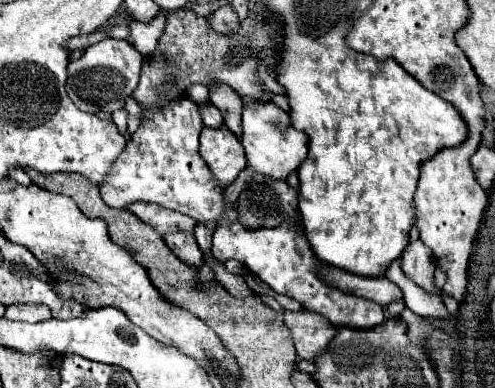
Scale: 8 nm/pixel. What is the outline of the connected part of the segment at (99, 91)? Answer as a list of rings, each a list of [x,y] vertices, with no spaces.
[[[103,39],[85,49],[83,57],[71,61],[67,67],[67,95],[71,101],[85,113],[113,113],[123,109],[125,99],[139,83],[143,57],[129,45],[127,41],[119,39]]]

